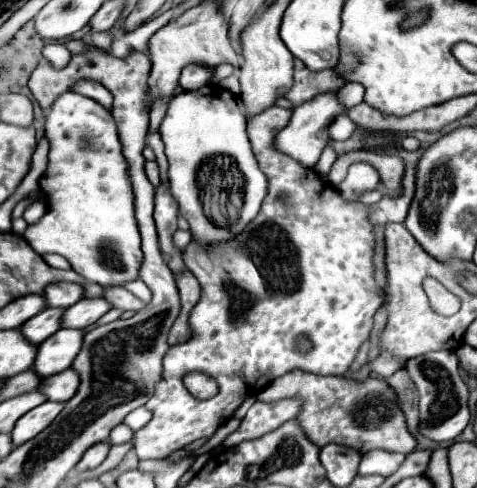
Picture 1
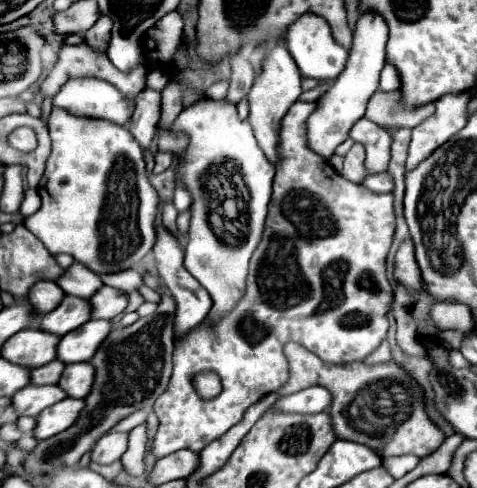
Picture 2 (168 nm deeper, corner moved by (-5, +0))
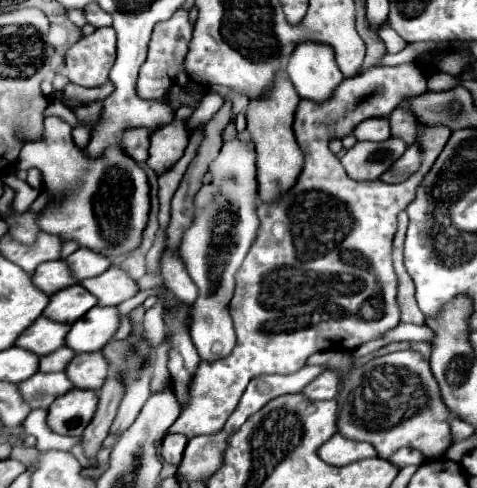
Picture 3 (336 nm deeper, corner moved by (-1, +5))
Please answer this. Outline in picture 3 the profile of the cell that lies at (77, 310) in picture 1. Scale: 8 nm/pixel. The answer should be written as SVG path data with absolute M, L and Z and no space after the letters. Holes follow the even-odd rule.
M112 266L98 278L86 278L80 284L98 298L100 306L116 306L138 294L136 282L116 266Z

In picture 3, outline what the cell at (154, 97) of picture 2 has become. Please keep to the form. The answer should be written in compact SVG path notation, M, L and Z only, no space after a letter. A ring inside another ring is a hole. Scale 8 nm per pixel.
M146 128L128 130L122 134L120 148L124 154L128 154L134 162L146 162L148 158L148 144L150 144L150 132Z

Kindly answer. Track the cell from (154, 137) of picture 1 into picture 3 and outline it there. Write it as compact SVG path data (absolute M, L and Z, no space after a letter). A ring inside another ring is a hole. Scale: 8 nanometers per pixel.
M168 252L162 260L162 276L166 278L166 288L172 292L172 296L176 296L186 306L194 304L198 298L198 288L188 276L184 264L180 264L172 252Z

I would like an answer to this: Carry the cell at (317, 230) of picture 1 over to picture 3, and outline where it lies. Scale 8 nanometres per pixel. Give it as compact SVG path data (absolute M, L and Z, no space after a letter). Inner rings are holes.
M416 64L400 66L374 66L356 78L344 80L332 102L314 106L314 102L300 100L296 110L294 132L300 148L306 154L304 170L296 186L274 204L260 204L258 218L260 228L254 244L250 246L244 264L236 272L236 292L230 302L230 316L238 336L236 350L220 362L202 362L192 378L190 402L182 408L178 420L170 426L170 434L180 432L186 438L200 434L216 434L222 430L228 414L232 414L240 394L244 394L248 382L260 374L292 374L300 370L314 352L322 350L354 350L368 340L382 336L386 330L400 322L400 308L396 302L398 278L392 266L392 240L396 234L396 218L416 198L416 188L440 156L450 138L446 126L420 126L418 138L424 138L424 166L412 178L402 184L384 182L354 182L344 172L340 160L330 152L330 140L346 138L366 118L388 118L396 104L410 94L422 94L426 90L426 78Z

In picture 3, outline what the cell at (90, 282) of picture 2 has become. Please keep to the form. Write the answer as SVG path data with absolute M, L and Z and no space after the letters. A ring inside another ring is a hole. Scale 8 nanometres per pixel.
M80 248L76 250L72 256L66 258L72 274L78 278L78 280L84 280L84 278L94 278L98 274L102 274L104 270L110 268L110 260L90 248Z

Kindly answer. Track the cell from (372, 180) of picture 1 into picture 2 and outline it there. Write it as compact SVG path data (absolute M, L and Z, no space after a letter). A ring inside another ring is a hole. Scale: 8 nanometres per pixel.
M362 117L352 125L350 137L366 147L364 161L366 173L376 175L376 173L384 173L388 169L390 143L392 143L392 137L388 131L384 131L380 125Z

